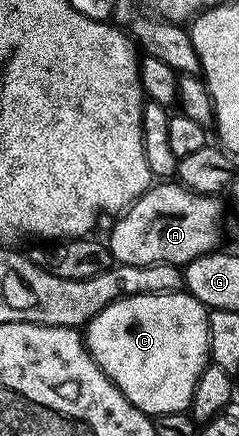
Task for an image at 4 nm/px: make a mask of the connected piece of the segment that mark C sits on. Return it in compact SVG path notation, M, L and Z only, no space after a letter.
M186 291L176 292L121 295L98 311L98 315L94 315L86 326L88 352L98 367L120 388L127 401L149 415L191 410L192 396L198 393L200 378L210 365L210 311Z

